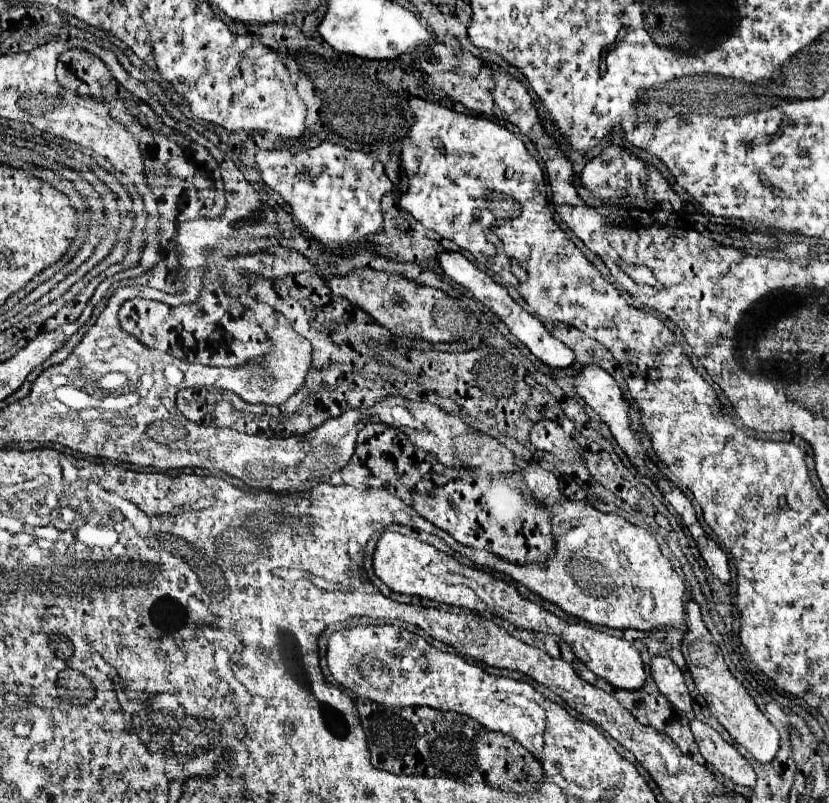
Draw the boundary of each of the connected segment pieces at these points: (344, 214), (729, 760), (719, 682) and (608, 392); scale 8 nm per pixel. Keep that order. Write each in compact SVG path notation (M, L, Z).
M323 141L315 149L291 153L288 149L260 150L257 153L257 167L261 177L269 189L279 193L283 201L291 207L295 219L325 247L341 249L349 247L353 241L363 241L367 235L383 231L383 215L381 215L381 197L393 189L393 183L383 171L383 163L369 157L363 151L351 151L343 145L335 145L331 141Z
M689 723L695 743L699 745L701 755L707 763L711 763L723 777L731 779L737 785L753 787L755 771L751 763L731 745L727 743L713 727L705 723Z
M693 599L687 601L687 633L683 635L681 651L687 661L687 669L695 681L695 687L707 701L711 715L715 719L719 719L719 723L727 729L727 733L733 737L733 741L739 743L741 747L745 747L747 751L751 751L751 755L757 761L771 763L779 749L779 733L771 725L771 721L757 709L755 701L749 697L745 687L729 673L729 669L723 661L723 655L719 653L717 643L713 643L713 637L701 619L699 605Z
M587 365L587 367L581 367L577 373L573 373L575 377L575 391L579 393L579 397L583 397L583 401L601 417L601 421L607 423L607 427L611 429L615 441L619 443L619 447L625 451L625 455L631 459L631 461L639 461L645 457L643 453L643 447L639 443L639 437L635 435L635 431L629 427L629 405L619 389L619 385L615 383L615 379L601 367L597 365Z

